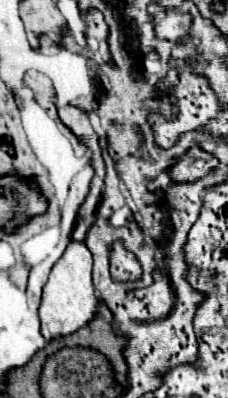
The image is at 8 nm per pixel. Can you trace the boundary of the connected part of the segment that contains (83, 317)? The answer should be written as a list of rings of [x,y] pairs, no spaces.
[[[83,241],[69,243],[63,257],[51,269],[47,285],[43,287],[43,301],[39,307],[41,335],[45,337],[45,341],[71,335],[77,329],[89,325],[95,319],[95,315],[97,315],[97,299],[91,281],[91,253]]]

